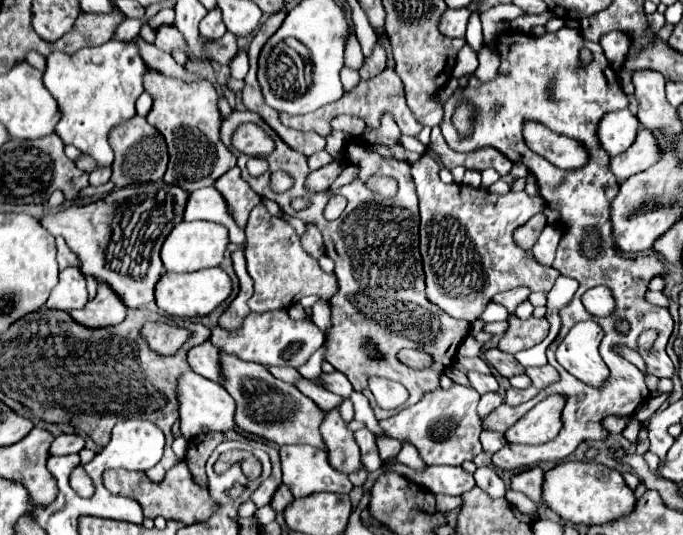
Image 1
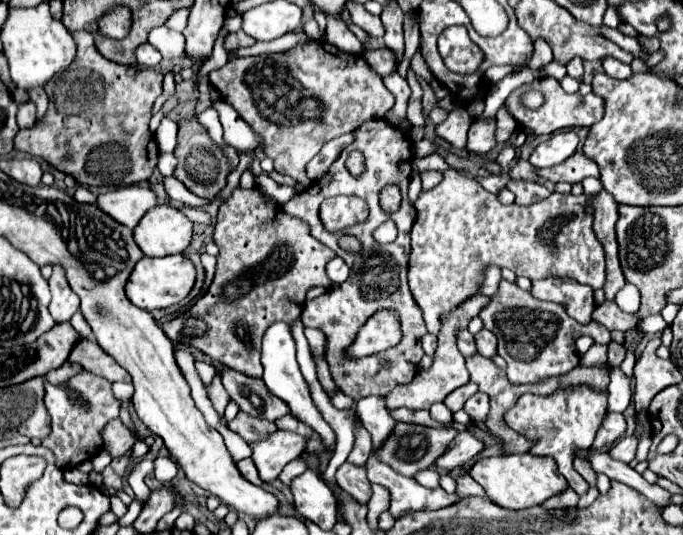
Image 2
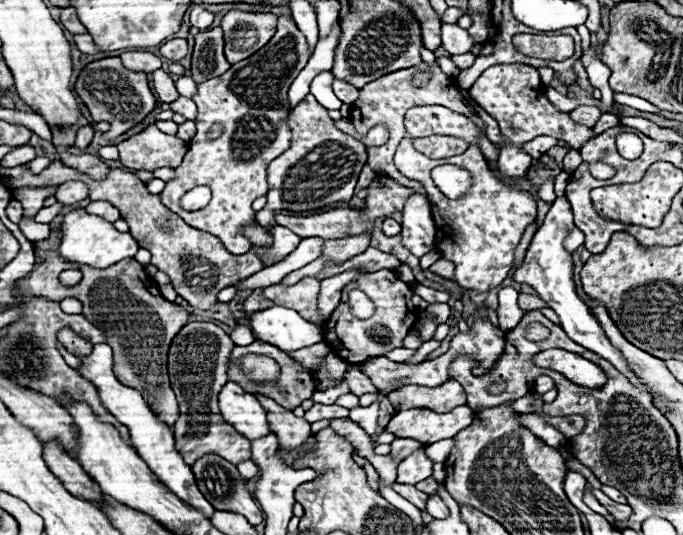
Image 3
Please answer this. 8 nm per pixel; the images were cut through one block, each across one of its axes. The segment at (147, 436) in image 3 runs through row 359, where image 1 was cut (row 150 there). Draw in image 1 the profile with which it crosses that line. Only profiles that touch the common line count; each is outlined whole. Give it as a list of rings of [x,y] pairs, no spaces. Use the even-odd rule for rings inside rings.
[[[112,40],[112,42],[106,42],[96,48],[82,48],[74,56],[68,56],[64,52],[52,52],[46,58],[44,86],[50,90],[50,94],[54,96],[54,100],[58,102],[58,108],[60,108],[60,120],[58,120],[54,132],[62,138],[64,144],[72,144],[96,160],[98,167],[89,176],[90,185],[103,185],[110,180],[112,174],[110,166],[114,156],[112,156],[112,148],[108,144],[108,132],[114,126],[126,122],[128,118],[132,118],[136,114],[134,102],[144,92],[142,72],[144,72],[144,60],[140,56],[140,48],[136,42]]]

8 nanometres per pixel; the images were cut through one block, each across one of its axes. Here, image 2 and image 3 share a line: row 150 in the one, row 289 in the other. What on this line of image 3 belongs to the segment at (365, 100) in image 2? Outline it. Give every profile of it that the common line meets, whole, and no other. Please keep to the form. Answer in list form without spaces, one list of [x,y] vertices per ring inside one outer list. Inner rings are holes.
[[[302,278],[294,286],[282,286],[282,284],[268,286],[264,288],[264,296],[272,300],[274,304],[292,308],[300,316],[322,326],[322,320],[318,318],[318,312],[316,312],[316,298],[318,298],[318,288],[320,288],[318,284],[320,284],[318,278]]]

